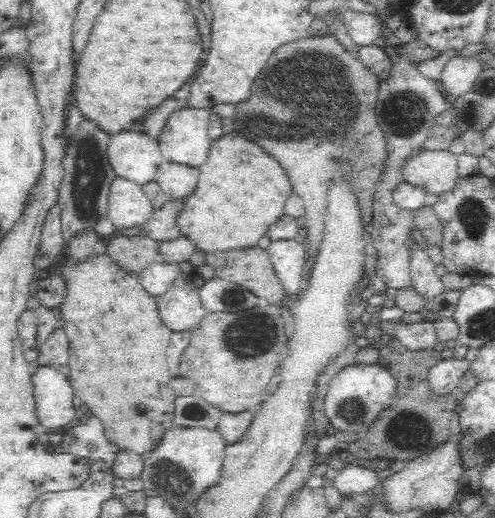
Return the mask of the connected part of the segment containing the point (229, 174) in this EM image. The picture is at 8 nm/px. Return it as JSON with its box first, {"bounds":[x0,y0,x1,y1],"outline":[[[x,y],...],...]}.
{"bounds":[176,131,291,253],"outline":[[[235,131],[223,134],[212,142],[206,161],[198,168],[197,190],[183,200],[183,210],[176,220],[182,230],[182,236],[195,243],[198,250],[206,253],[257,246],[269,226],[281,218],[285,200],[291,196],[291,184],[285,176],[285,170],[273,158],[269,158],[269,154],[265,154],[257,144],[245,140]]]}

